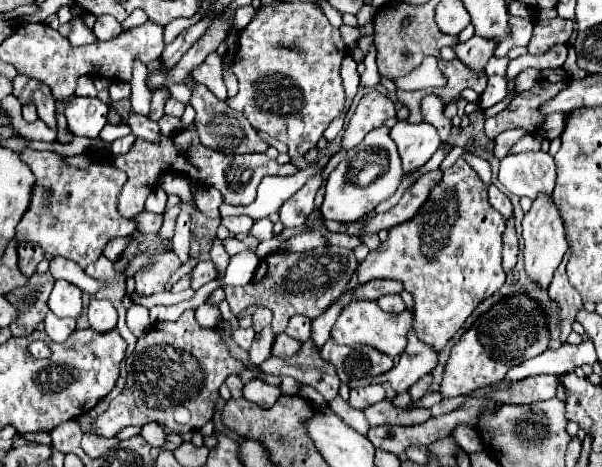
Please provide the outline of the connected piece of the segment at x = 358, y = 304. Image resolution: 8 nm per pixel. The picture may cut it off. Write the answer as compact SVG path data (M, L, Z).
M350 301L338 321L332 327L332 337L336 343L342 345L354 345L354 343L370 343L372 347L378 347L382 353L388 353L392 357L402 355L406 345L408 345L408 331L414 325L414 313L412 311L402 311L398 315L384 313L374 301Z

